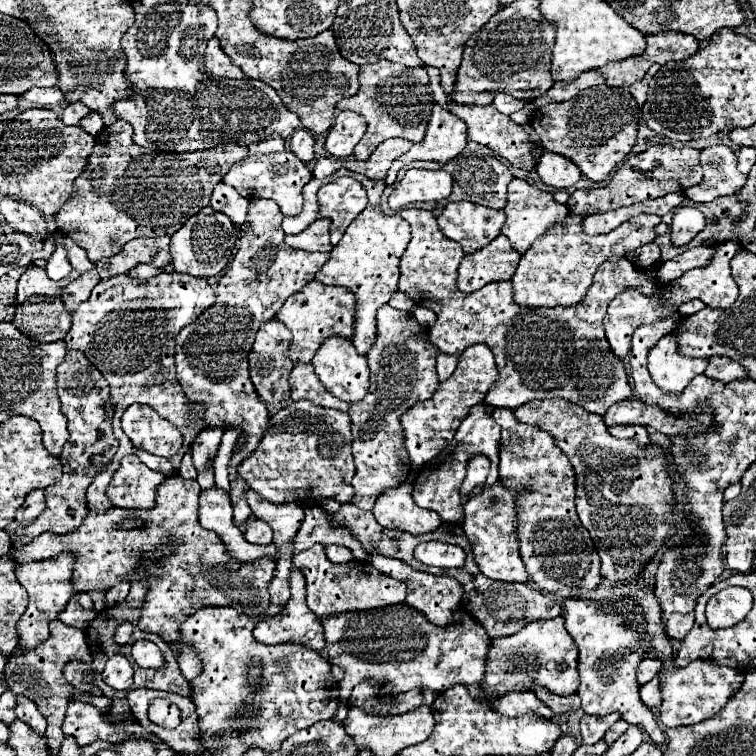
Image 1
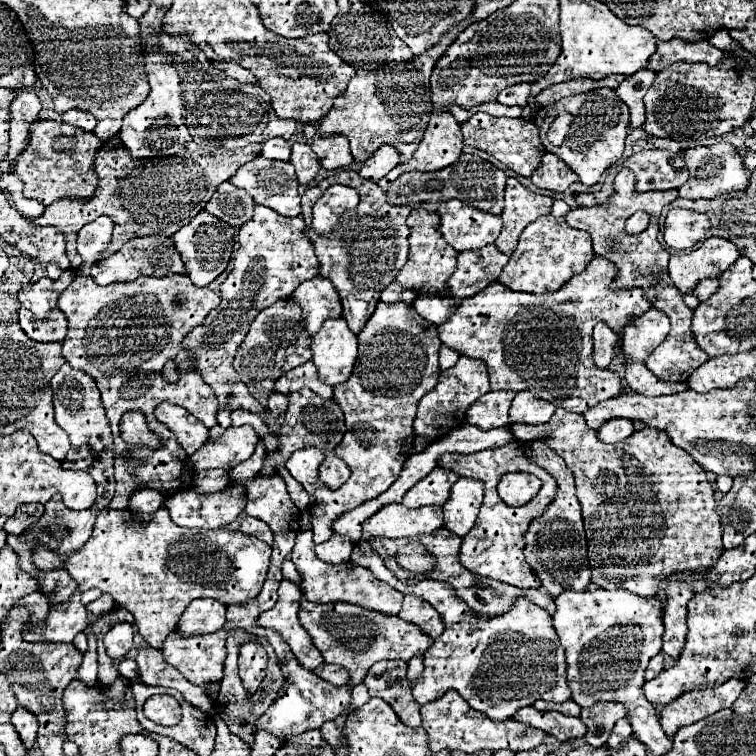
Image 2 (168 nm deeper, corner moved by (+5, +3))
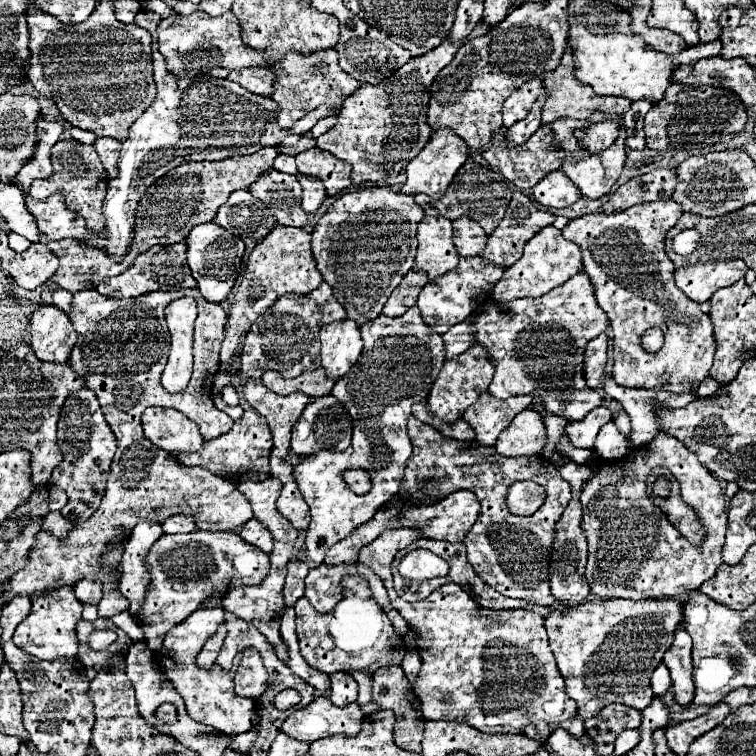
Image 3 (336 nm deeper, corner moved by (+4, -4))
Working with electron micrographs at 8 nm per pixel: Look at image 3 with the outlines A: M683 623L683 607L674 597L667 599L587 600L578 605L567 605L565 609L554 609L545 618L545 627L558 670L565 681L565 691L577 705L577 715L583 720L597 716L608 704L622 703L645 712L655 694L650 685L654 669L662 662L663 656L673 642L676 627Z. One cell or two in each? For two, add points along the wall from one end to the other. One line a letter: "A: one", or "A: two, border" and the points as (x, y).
A: one

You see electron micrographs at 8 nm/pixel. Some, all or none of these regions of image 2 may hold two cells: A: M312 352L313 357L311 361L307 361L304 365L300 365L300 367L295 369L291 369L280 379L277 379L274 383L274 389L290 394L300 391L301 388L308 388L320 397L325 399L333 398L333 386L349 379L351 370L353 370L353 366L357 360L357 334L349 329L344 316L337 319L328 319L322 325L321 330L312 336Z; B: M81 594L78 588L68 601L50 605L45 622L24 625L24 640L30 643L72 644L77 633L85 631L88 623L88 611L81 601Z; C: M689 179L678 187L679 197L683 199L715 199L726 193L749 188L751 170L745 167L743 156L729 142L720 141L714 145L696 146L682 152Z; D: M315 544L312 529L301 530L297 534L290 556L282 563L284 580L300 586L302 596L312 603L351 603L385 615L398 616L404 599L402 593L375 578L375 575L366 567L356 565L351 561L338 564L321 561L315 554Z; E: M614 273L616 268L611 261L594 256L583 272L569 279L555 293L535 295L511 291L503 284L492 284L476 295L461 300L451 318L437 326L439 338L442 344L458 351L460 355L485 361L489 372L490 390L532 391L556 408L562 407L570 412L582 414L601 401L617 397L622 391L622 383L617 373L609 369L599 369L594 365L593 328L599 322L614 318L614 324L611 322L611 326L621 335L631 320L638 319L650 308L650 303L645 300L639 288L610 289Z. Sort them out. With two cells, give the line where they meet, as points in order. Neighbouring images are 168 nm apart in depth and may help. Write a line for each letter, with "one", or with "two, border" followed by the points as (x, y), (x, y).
A: two, border (312, 359), (318, 378), (332, 386)
B: one
C: one
D: two, border (289, 556), (300, 574), (300, 586)
E: one

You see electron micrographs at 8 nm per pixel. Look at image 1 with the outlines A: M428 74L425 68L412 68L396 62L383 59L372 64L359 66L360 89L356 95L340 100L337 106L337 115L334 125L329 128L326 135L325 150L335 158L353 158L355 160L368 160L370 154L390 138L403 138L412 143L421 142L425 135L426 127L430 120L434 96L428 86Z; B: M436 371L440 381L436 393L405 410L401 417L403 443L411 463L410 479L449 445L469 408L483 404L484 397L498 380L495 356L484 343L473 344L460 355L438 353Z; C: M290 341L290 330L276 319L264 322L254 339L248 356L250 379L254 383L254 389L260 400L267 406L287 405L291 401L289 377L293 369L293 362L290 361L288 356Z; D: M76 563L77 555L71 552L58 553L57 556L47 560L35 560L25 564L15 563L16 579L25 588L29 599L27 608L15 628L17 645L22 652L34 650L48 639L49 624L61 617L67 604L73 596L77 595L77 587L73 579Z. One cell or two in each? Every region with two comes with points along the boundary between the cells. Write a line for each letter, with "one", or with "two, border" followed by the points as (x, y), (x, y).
A: two, border (338, 110), (356, 111), (363, 117), (366, 124), (362, 137), (353, 148), (352, 157)
B: two, border (458, 355), (455, 368), (446, 379), (440, 382)
C: one
D: one

